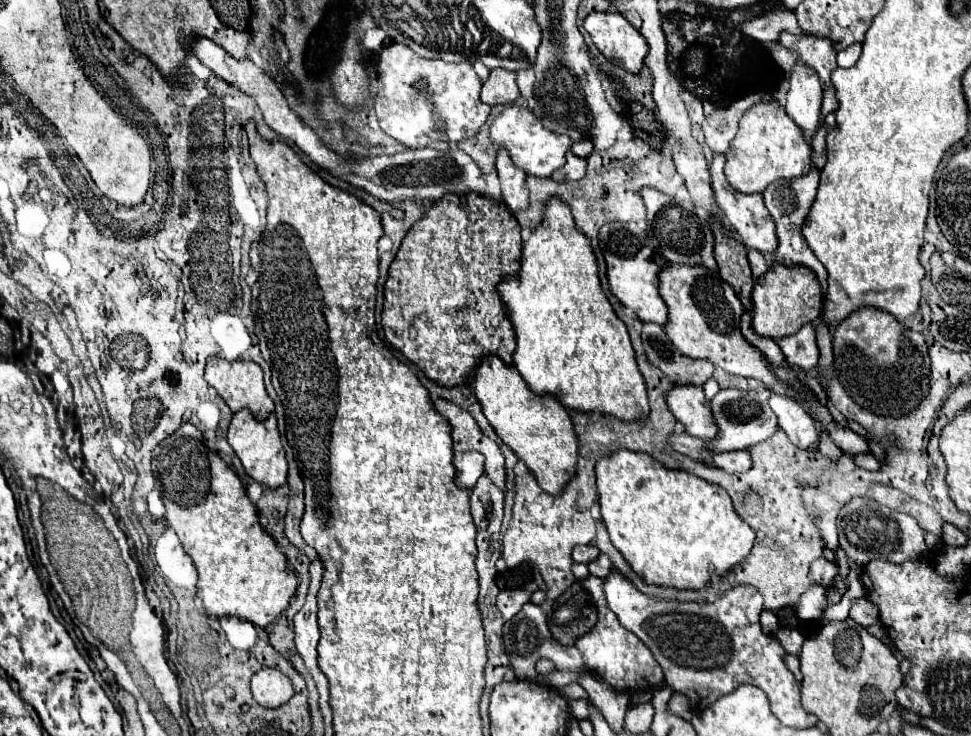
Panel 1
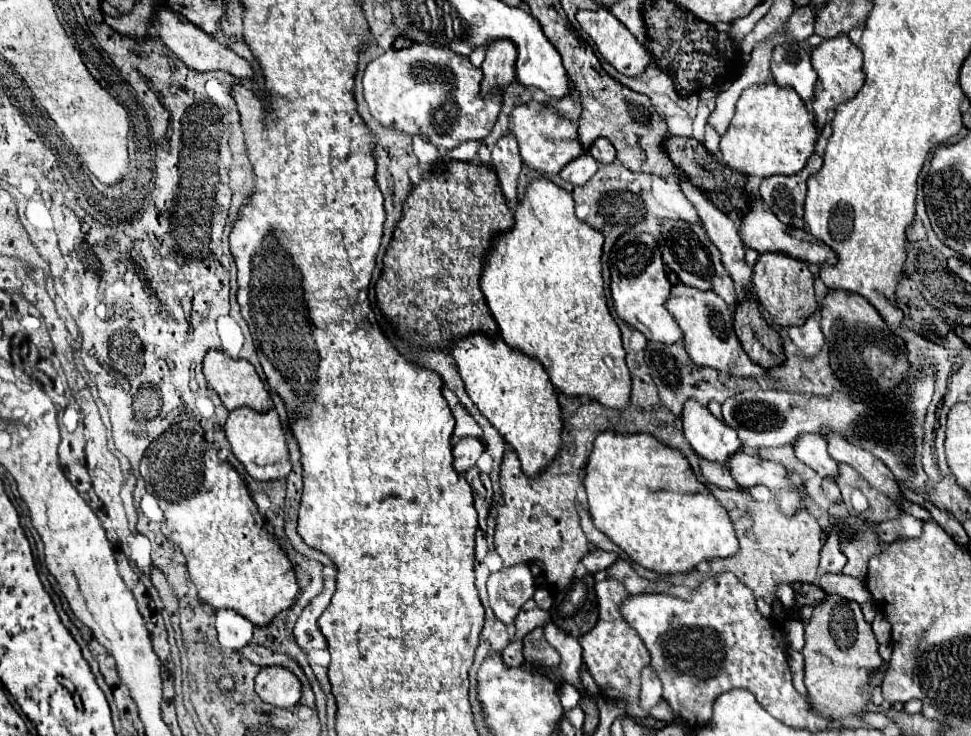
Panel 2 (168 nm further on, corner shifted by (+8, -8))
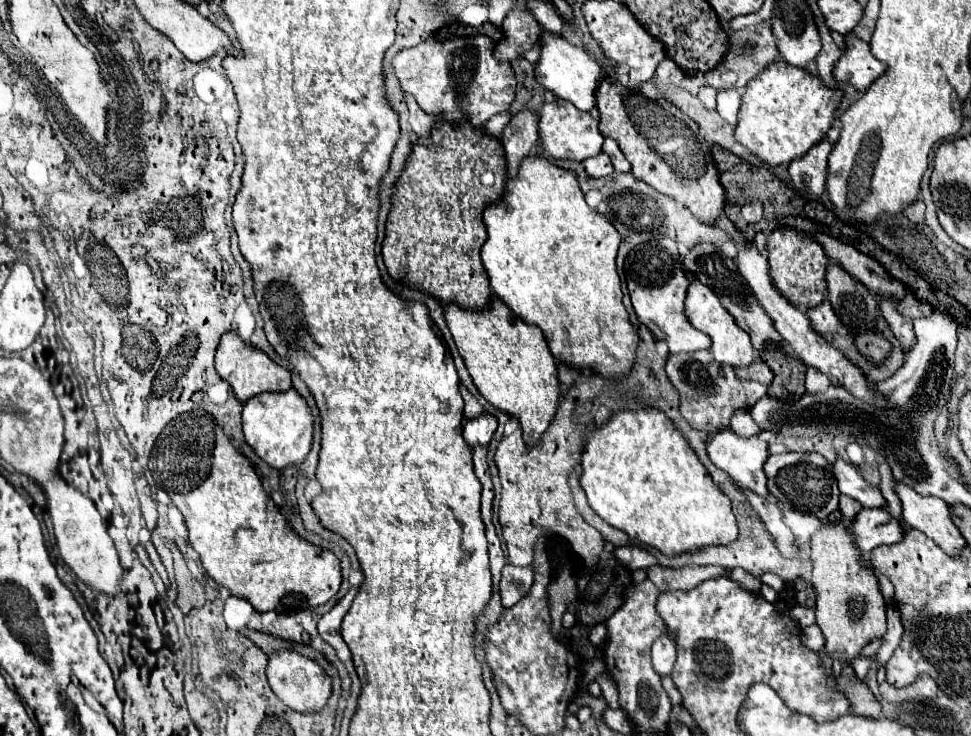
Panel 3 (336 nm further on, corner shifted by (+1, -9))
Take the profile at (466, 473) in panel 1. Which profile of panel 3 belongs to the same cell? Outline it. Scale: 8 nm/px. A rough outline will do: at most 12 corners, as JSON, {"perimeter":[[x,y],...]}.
{"perimeter":[[478,416],[464,426],[470,448],[488,446],[496,432],[494,416]]}

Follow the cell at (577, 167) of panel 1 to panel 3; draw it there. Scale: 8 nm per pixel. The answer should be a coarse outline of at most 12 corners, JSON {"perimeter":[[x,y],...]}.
{"perimeter":[[604,152],[584,160],[586,176],[602,178],[614,172]]}

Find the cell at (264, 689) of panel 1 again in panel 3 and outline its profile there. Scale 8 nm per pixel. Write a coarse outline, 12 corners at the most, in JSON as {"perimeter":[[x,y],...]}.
{"perimeter":[[290,650],[270,656],[272,692],[296,712],[316,712],[330,678]]}

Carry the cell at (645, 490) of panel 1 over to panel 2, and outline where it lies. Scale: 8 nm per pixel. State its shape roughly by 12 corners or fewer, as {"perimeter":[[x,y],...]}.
{"perimeter":[[603,431],[593,523],[647,569],[731,557],[731,519],[683,453]]}

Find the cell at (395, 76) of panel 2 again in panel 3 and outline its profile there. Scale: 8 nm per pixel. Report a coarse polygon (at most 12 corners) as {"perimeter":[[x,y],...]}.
{"perimeter":[[488,36],[428,38],[394,56],[404,94],[480,130],[516,94]]}

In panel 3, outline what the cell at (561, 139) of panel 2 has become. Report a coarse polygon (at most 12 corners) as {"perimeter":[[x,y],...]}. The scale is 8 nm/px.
{"perimeter":[[554,100],[538,110],[540,144],[554,160],[600,154],[598,120]]}

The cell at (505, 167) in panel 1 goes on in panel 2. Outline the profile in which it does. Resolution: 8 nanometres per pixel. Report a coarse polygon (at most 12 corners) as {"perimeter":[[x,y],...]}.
{"perimeter":[[509,131],[493,149],[493,165],[509,205],[517,203],[521,157]]}

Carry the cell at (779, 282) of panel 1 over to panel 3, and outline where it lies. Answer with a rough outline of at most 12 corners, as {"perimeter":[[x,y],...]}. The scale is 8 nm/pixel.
{"perimeter":[[794,230],[768,240],[774,288],[794,306],[826,296],[828,258]]}

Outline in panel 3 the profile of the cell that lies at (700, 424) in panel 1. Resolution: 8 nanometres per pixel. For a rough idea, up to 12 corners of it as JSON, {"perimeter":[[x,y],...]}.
{"perimeter":[[722,426],[706,440],[712,464],[740,488],[770,498],[768,444]]}

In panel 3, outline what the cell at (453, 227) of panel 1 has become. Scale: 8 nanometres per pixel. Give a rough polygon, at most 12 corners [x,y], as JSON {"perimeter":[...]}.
{"perimeter":[[436,124],[396,186],[382,258],[442,306],[492,302],[482,214],[502,144]]}

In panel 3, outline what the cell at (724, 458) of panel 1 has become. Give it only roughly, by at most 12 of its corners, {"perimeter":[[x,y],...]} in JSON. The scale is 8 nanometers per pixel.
{"perimeter":[[820,454],[768,456],[770,494],[826,520],[840,490]]}

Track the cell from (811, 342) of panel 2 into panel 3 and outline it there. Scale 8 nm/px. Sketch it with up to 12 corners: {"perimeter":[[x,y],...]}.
{"perimeter":[[828,300],[806,312],[810,326],[822,338],[836,334],[838,320]]}

